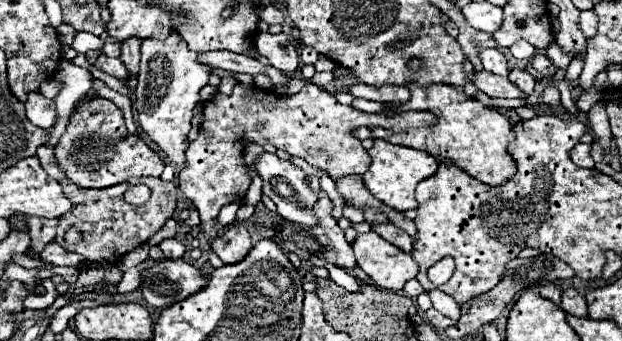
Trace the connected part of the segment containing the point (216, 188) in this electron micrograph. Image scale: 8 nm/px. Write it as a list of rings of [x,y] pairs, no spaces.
[[[238,83],[230,95],[216,93],[206,101],[204,123],[196,141],[192,141],[186,149],[186,167],[178,175],[178,189],[196,205],[204,231],[214,237],[214,219],[218,211],[228,203],[240,203],[250,185],[250,177],[242,163],[242,139],[244,143],[270,141],[276,149],[302,157],[310,165],[328,171],[332,179],[338,179],[350,173],[362,175],[372,162],[360,139],[354,137],[356,127],[372,125],[400,133],[414,127],[430,127],[436,121],[438,115],[432,111],[406,111],[394,115],[364,113],[354,107],[340,105],[332,93],[314,83],[306,83],[302,91],[290,97],[278,97],[272,91]]]

